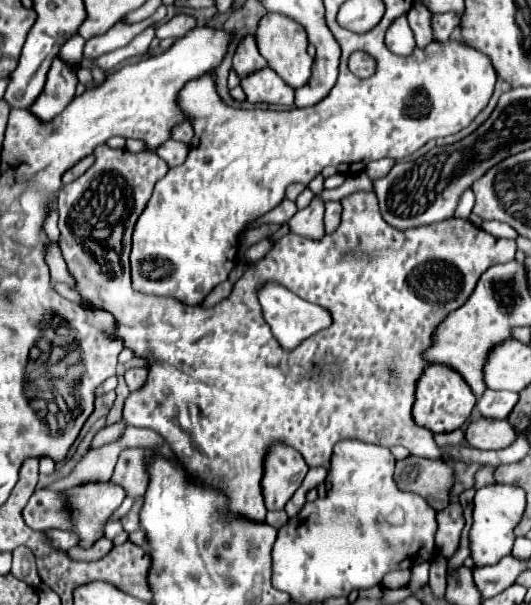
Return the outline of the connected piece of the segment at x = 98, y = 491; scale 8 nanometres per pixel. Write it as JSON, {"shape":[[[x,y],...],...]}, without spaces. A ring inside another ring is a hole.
{"shape":[[[90,483],[90,485],[82,485],[64,493],[70,497],[70,503],[72,503],[74,533],[78,533],[80,545],[92,547],[98,539],[104,537],[104,523],[114,513],[114,509],[124,501],[124,493],[114,483]]]}

